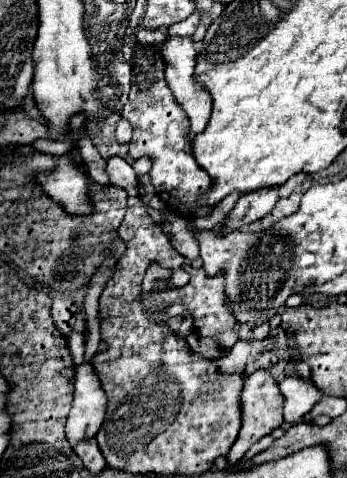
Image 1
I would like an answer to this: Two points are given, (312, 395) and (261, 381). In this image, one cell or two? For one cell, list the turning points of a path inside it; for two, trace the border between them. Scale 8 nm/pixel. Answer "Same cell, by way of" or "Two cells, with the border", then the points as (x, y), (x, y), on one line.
Two cells, with the border (278, 385), (279, 389), (281, 390), (281, 393), (285, 396), (283, 409), (284, 421)

